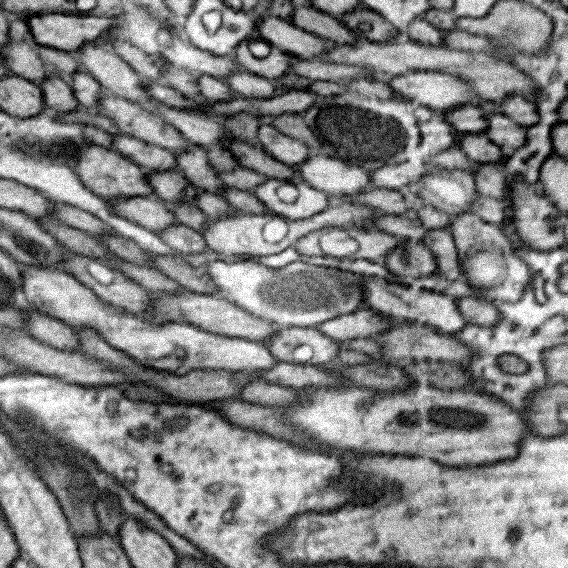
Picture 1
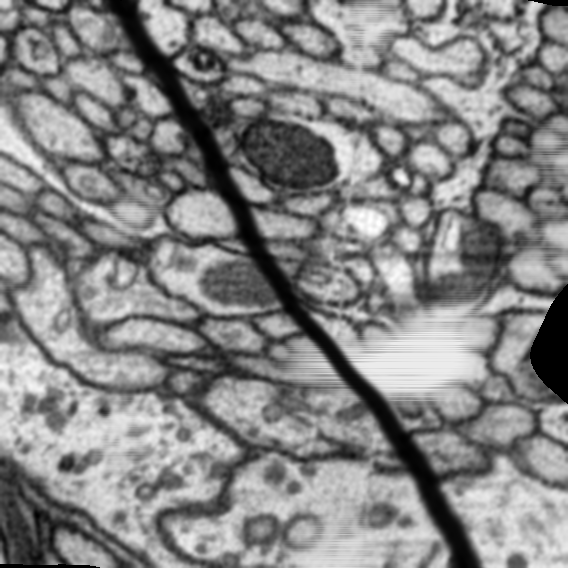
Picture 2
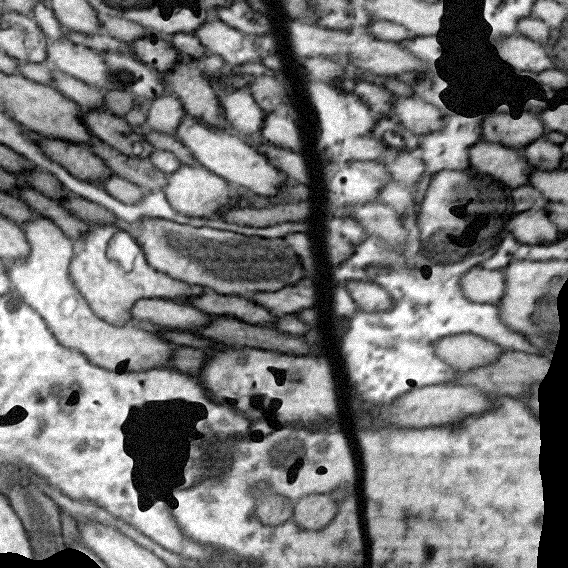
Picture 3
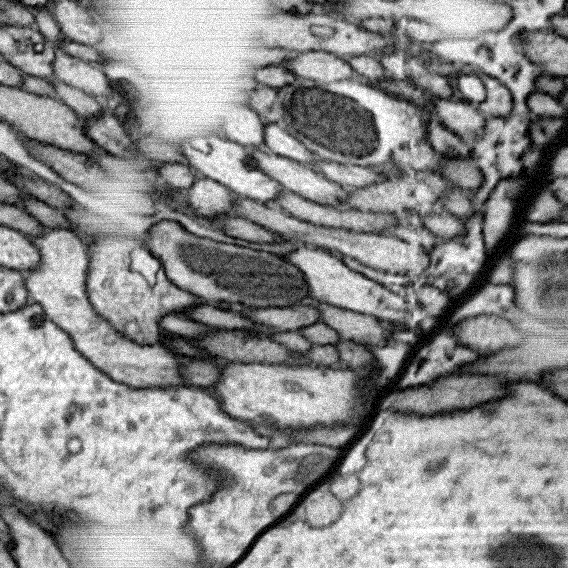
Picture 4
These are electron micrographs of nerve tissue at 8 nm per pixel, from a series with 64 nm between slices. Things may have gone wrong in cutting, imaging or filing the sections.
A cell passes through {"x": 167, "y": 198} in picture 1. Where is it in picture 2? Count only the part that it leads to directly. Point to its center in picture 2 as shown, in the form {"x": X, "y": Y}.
{"x": 135, "y": 158}

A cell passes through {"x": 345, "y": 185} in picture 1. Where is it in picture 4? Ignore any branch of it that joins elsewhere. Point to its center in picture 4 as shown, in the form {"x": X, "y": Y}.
{"x": 278, "y": 140}

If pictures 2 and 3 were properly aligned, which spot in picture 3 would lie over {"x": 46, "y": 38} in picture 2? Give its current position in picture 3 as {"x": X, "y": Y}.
{"x": 35, "y": 29}

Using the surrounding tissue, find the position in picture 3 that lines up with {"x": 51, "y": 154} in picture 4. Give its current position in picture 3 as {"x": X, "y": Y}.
{"x": 34, "y": 135}

